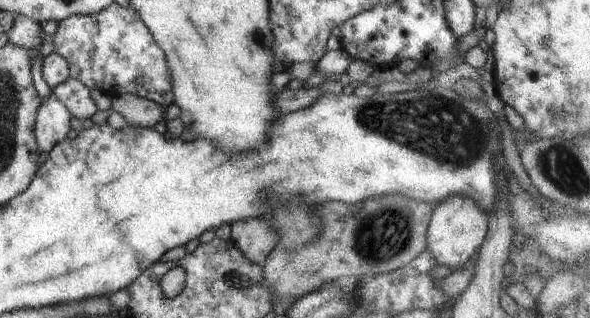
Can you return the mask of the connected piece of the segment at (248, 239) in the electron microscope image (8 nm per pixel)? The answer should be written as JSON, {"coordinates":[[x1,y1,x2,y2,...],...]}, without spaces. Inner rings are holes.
{"coordinates":[[239,220,232,223,230,239,248,262,263,266,269,252,274,250,277,236,263,220]]}

